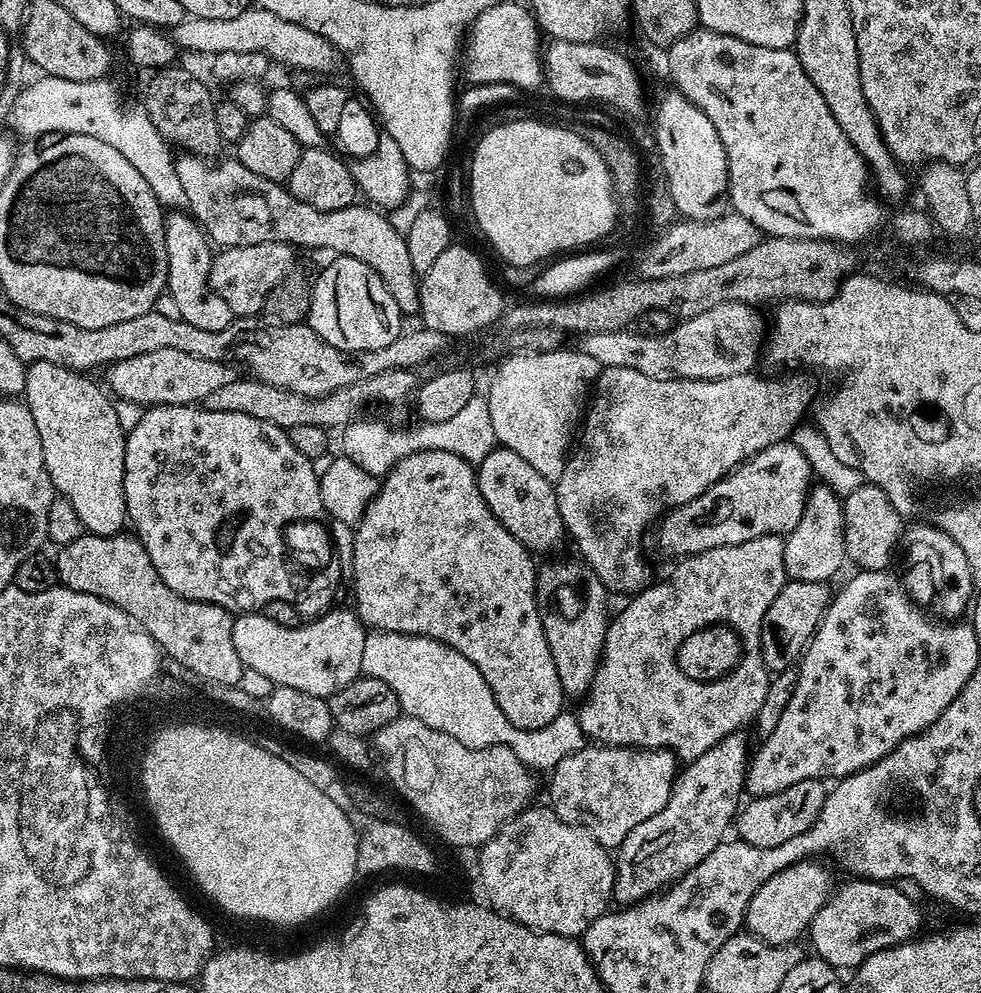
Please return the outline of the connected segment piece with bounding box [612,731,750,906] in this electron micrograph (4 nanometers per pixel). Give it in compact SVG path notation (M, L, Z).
M743 731L730 734L722 738L722 742L710 746L706 754L687 761L679 769L666 806L662 806L658 814L646 818L646 822L634 826L634 830L626 834L614 856L616 877L612 898L617 905L636 904L647 896L663 892L675 880L681 880L686 873L694 870L694 866L698 866L698 862L702 862L702 858L706 858L706 854L710 854L710 850L714 850L714 846L718 846L729 835L730 825L735 821L736 813L742 804L740 795L743 797L746 792L750 748L748 750L748 740L744 735Z

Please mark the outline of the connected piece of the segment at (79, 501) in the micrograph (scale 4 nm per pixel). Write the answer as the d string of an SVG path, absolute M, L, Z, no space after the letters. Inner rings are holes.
M34 362L27 369L22 396L34 414L38 438L42 438L42 458L46 458L50 482L74 506L85 533L117 535L123 529L120 527L125 527L128 511L124 497L126 433L118 426L116 404L85 373L54 362Z

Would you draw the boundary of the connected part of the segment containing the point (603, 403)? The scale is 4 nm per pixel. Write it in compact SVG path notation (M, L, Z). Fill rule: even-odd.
M606 368L601 371L600 377L597 378L594 385L594 395L591 397L590 407L582 420L582 435L578 440L581 448L577 447L569 455L566 470L562 470L562 478L555 480L554 487L565 533L570 537L571 543L572 540L576 543L577 550L581 552L577 553L582 557L584 563L589 564L594 570L594 574L598 574L598 578L604 583L605 588L613 593L628 592L627 594L635 594L647 588L653 579L652 568L644 561L644 552L640 549L640 543L644 540L644 531L647 530L648 524L655 525L665 509L671 510L698 498L698 494L702 494L707 488L714 486L714 482L718 482L728 472L735 470L739 464L758 455L762 450L766 450L766 446L774 446L787 441L797 425L805 419L803 416L807 414L808 407L810 407L810 412L813 407L812 384L806 377L792 376L789 380L767 380L764 376L756 375L752 372L744 372L741 376L718 378L717 380L678 380L647 376L638 370L629 368Z

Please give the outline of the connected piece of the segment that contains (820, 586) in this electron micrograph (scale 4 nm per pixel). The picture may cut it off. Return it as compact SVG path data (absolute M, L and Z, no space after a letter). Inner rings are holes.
M787 579L782 590L778 590L778 598L770 602L770 610L766 610L766 618L762 618L760 649L769 673L785 672L803 656L834 595L833 589L828 587L829 585L822 581Z

